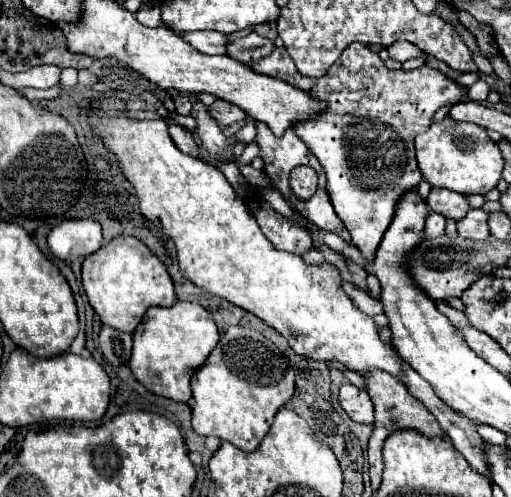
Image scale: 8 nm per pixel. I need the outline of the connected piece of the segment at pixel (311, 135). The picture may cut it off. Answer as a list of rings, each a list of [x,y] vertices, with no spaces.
[[[362,43],[348,45],[320,79],[300,75],[284,47],[248,65],[252,71],[282,79],[324,103],[318,115],[294,123],[292,131],[298,133],[324,167],[330,201],[350,231],[352,243],[366,259],[374,257],[394,219],[400,197],[416,189],[422,181],[414,157],[414,137],[430,127],[440,107],[464,99],[466,89],[428,65],[412,71],[390,71],[378,53]]]

